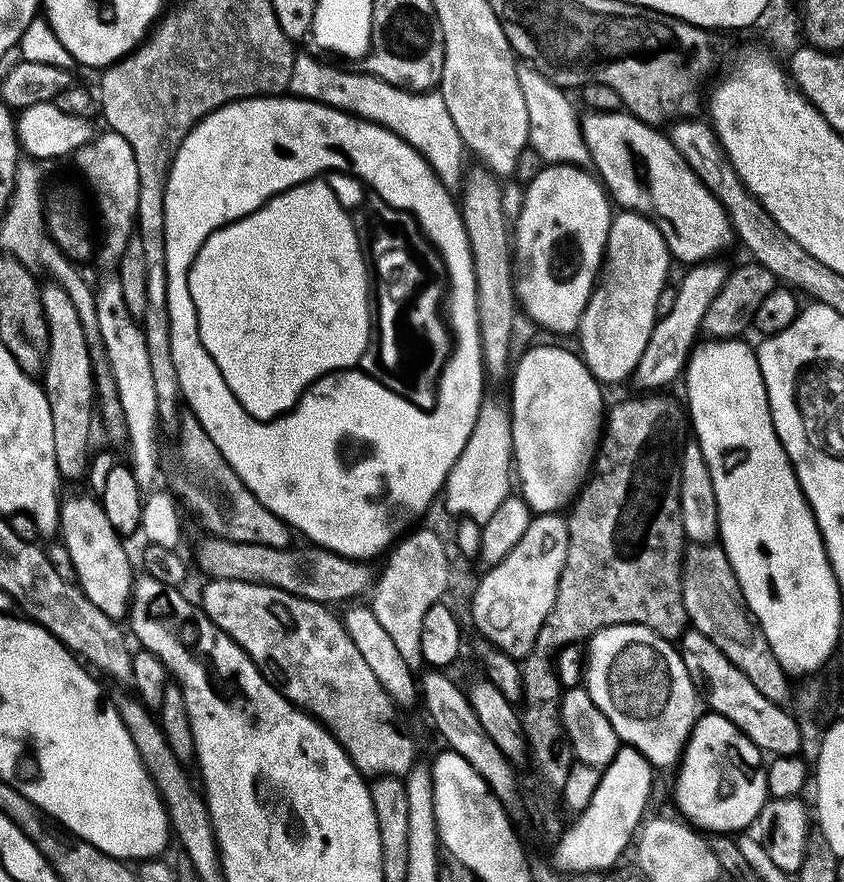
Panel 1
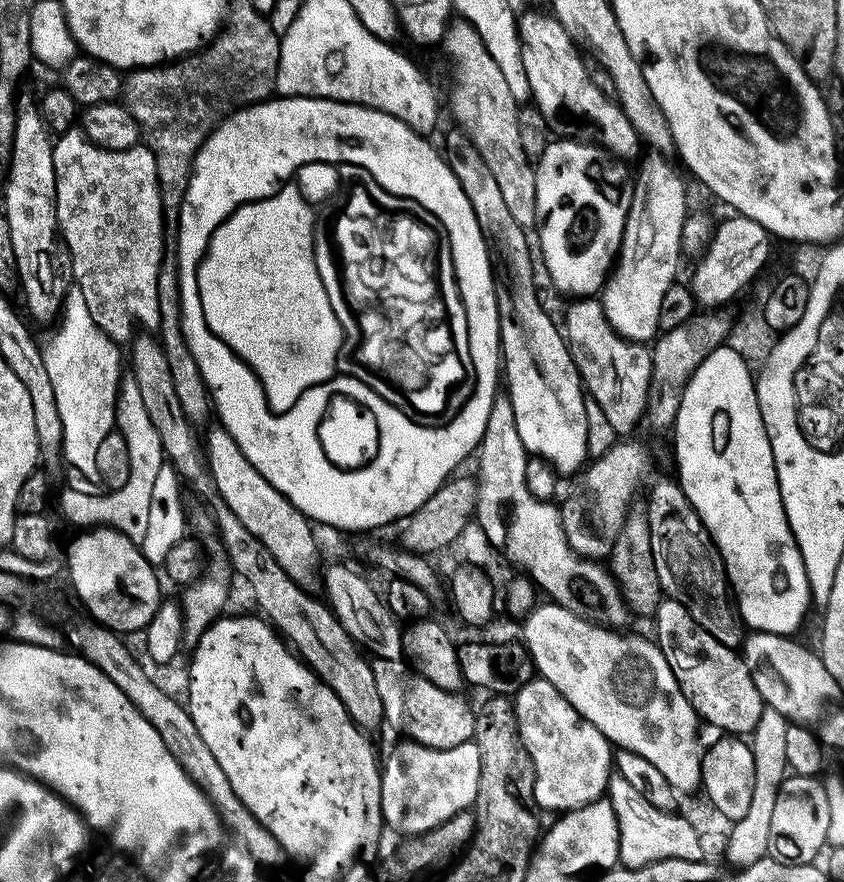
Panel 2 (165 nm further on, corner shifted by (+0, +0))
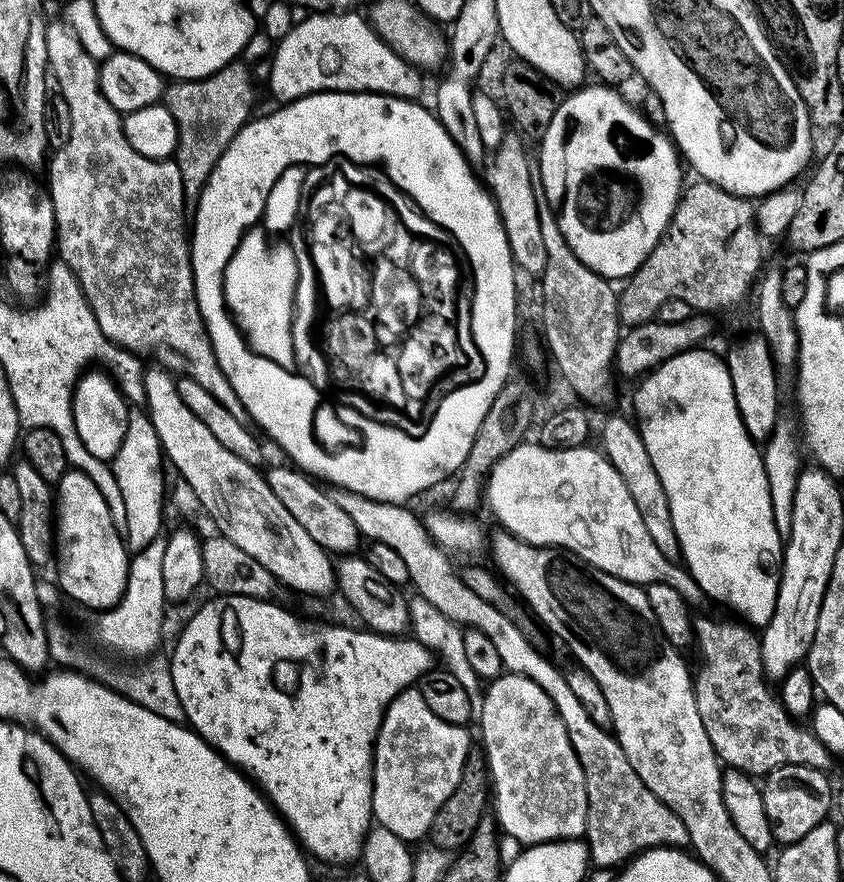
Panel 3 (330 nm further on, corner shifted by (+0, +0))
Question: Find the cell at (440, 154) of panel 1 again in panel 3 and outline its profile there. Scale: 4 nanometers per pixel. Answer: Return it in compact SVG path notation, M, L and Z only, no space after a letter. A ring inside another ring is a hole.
M337 10L334 12L326 12L323 14L308 14L301 19L290 30L290 34L286 34L284 40L279 41L275 45L276 57L272 60L272 92L280 99L280 102L291 102L301 100L304 96L310 96L314 92L379 92L381 96L398 96L401 100L411 100L419 97L420 92L420 76L421 73L403 60L398 53L393 50L389 44L385 44L379 36L376 35L375 28L367 19L364 20L359 16L359 11L356 10Z

